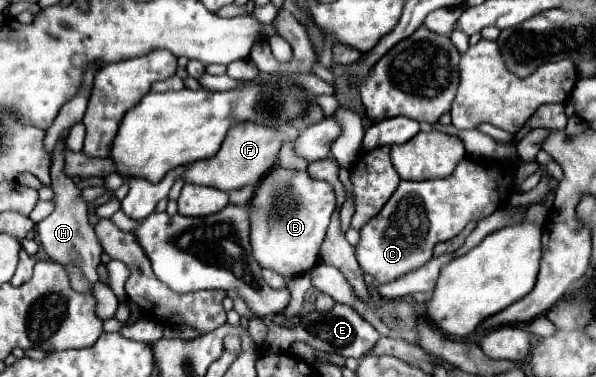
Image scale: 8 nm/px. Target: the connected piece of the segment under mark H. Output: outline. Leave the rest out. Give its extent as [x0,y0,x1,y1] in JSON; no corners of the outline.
[35,130,103,284]

